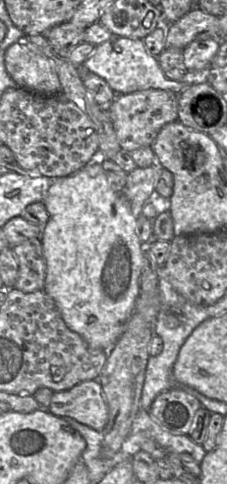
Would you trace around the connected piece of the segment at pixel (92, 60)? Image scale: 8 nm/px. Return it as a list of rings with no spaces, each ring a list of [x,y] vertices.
[[[113,37],[97,45],[91,56],[80,67],[82,75],[90,72],[103,78],[117,95],[148,89],[161,89],[180,94],[194,83],[171,80],[164,74],[158,58],[150,55],[139,38]]]

